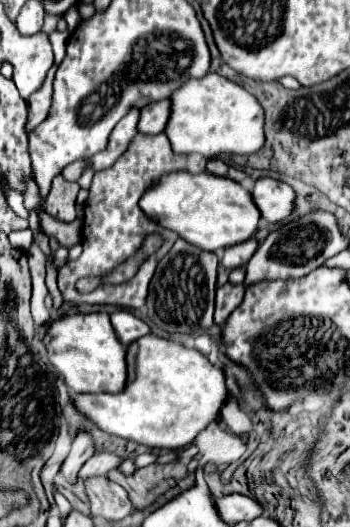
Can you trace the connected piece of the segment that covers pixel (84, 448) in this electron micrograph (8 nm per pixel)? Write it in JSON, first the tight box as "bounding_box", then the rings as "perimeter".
{"bounding_box":[61,430,97,484],"perimeter":[[[79,430],[79,434],[77,434],[75,440],[73,440],[71,452],[69,452],[69,456],[65,458],[65,462],[63,462],[63,466],[61,466],[61,474],[67,478],[69,484],[75,484],[79,468],[81,468],[95,452],[97,452],[97,448],[95,448],[95,442],[93,442],[91,434],[85,432],[85,430]]]}

